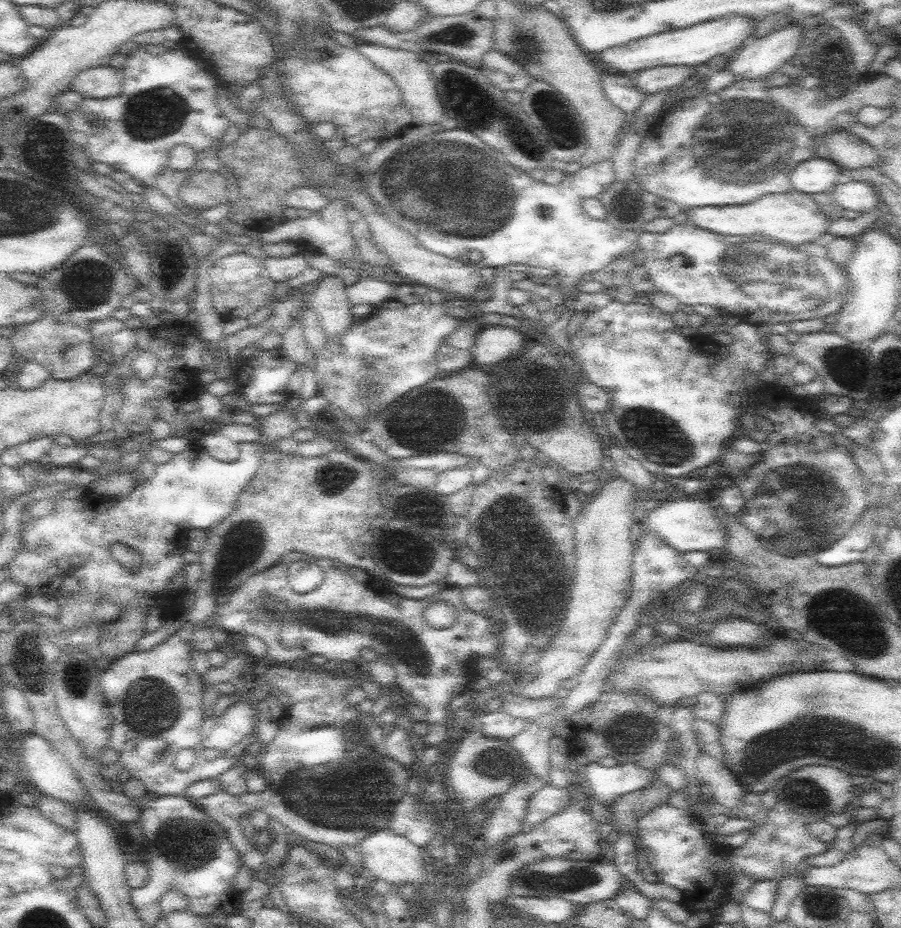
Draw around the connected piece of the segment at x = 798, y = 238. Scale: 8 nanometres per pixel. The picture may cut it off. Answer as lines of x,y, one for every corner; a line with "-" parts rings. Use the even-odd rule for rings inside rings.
790,190
784,194
766,194
766,196
737,206
712,206
712,208
694,208
688,212
688,220
704,230
726,234
726,236
754,236
764,234
776,241
798,246
816,241
828,231
832,220
826,218
820,210
821,204
813,196
798,190

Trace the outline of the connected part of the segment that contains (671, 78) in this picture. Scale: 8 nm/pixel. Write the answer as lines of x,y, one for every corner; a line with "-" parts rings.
658,66
640,72
636,78
632,78
632,82
640,92
654,94
684,85
684,80
690,80
690,74
694,72
700,72
700,67

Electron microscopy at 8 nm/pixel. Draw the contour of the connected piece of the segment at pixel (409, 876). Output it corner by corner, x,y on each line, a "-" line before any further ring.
389,826
366,835
366,838
360,842
358,851
361,851
363,855
364,865
368,874
376,876
377,879
395,884
399,889
406,883
414,883
418,886
418,891
422,891
422,885
427,882
424,848
414,844
406,836
396,834

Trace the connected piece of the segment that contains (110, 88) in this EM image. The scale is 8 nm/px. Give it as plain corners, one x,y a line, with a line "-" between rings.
109,65
82,70
72,81
72,90
80,92
83,98
89,99
110,98
122,91
124,78
116,68

